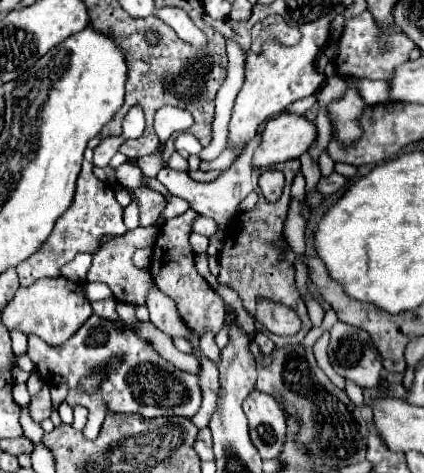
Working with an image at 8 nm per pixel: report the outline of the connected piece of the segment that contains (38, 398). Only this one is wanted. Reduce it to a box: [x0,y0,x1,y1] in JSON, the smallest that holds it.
[29,384,51,422]

